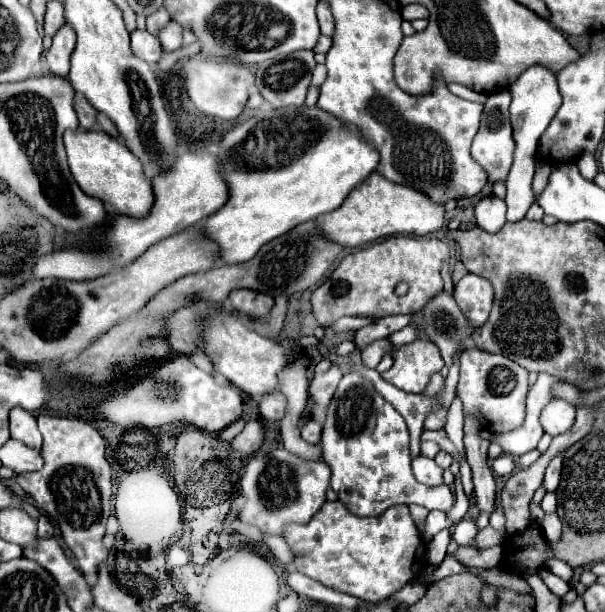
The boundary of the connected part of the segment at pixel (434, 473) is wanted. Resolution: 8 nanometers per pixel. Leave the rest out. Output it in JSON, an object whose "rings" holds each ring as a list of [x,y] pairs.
{"rings":[[[417,456],[413,460],[413,474],[419,482],[427,484],[427,486],[439,486],[443,484],[443,470],[435,464],[435,460],[427,458],[427,456]]]}

